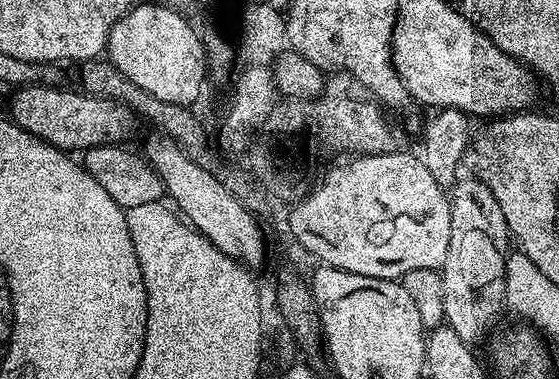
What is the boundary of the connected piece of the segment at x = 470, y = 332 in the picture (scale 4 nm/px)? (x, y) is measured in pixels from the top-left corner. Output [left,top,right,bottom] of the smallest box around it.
[439,178,511,345]

